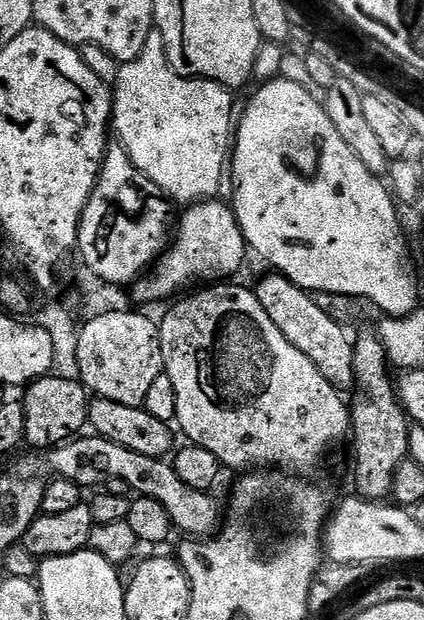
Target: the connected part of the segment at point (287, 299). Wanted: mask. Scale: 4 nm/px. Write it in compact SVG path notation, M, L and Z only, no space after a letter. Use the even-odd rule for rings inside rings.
M268 272L268 275L254 286L254 293L262 308L266 308L266 316L274 320L278 332L282 332L282 336L286 336L286 340L290 340L290 344L294 344L294 348L302 352L302 356L308 357L314 363L314 368L318 368L318 372L326 376L331 386L341 392L351 391L355 387L353 339L347 329L330 318L328 312L323 310L321 303L309 291L298 288L283 274Z

